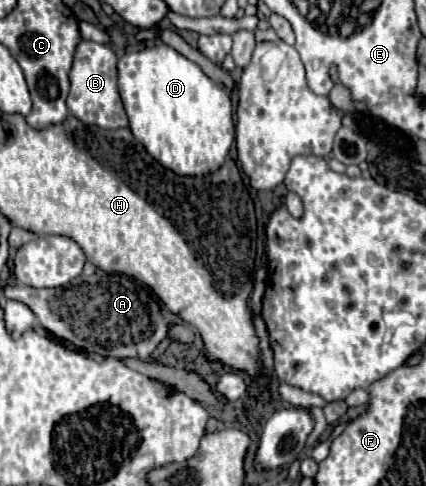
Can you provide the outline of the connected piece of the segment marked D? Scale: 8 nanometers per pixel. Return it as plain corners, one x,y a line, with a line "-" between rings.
155,45
119,59
119,91
133,137
177,175
205,175
223,165
235,139
231,97
203,69
169,45

